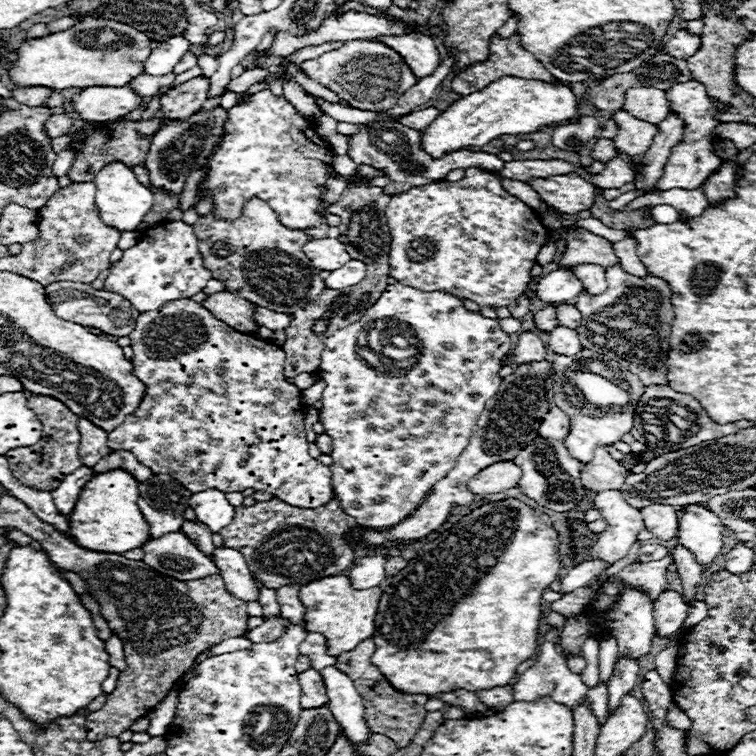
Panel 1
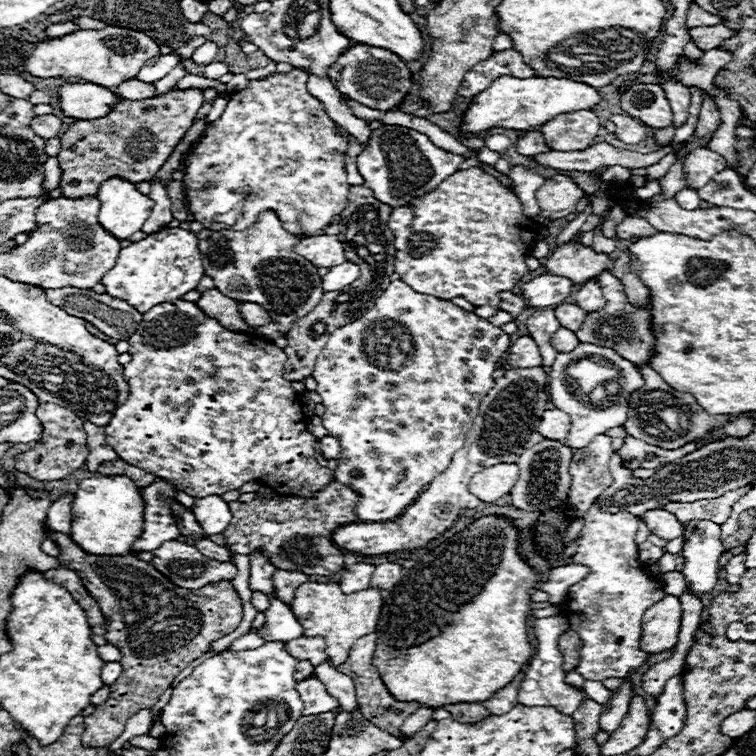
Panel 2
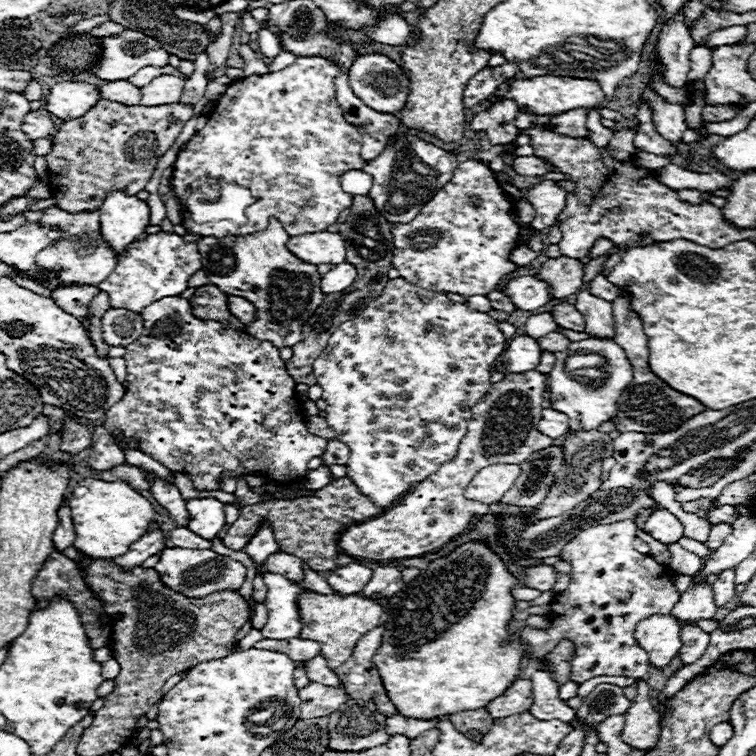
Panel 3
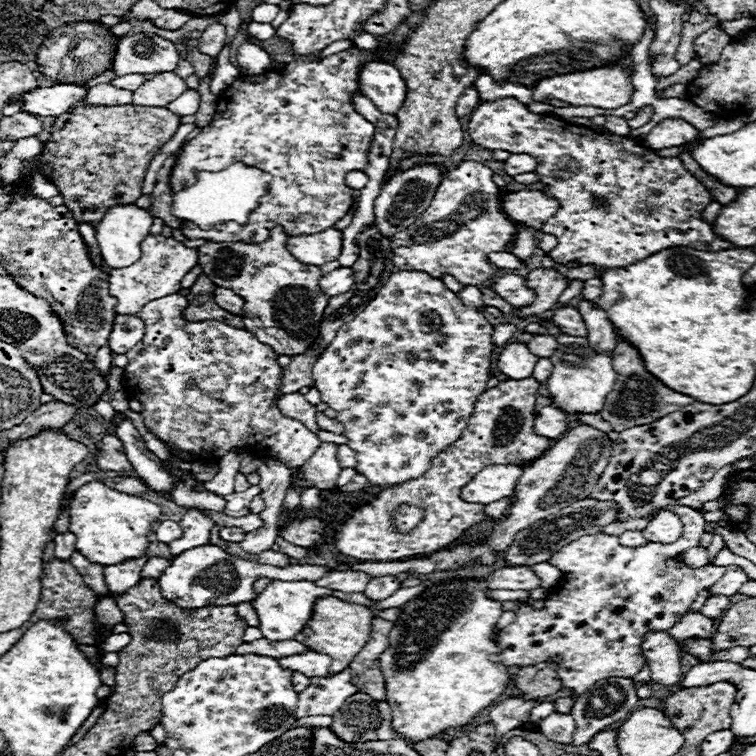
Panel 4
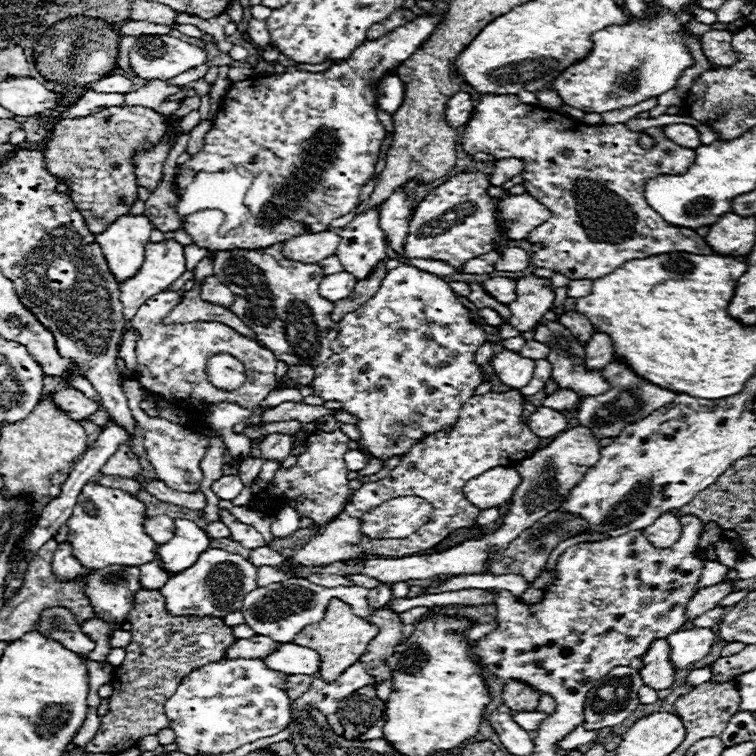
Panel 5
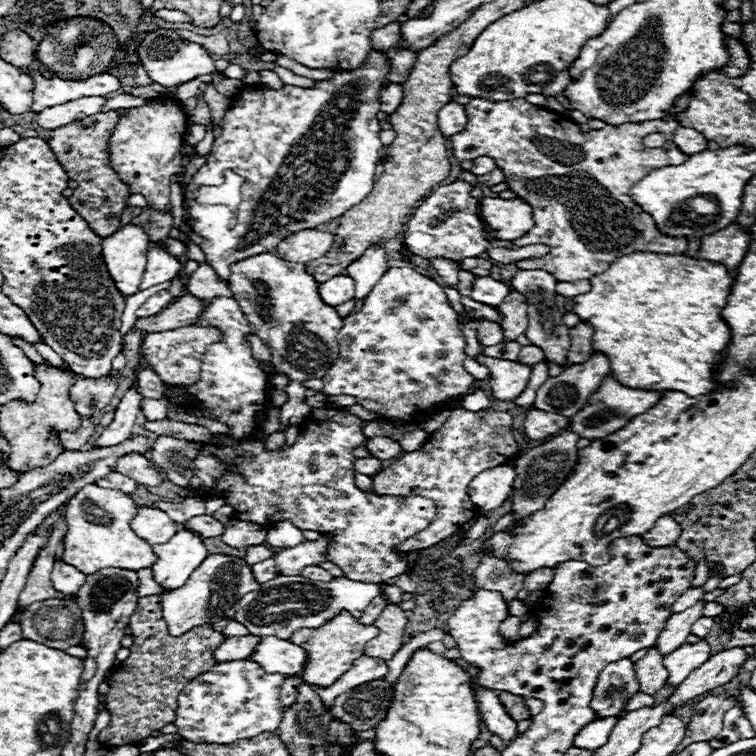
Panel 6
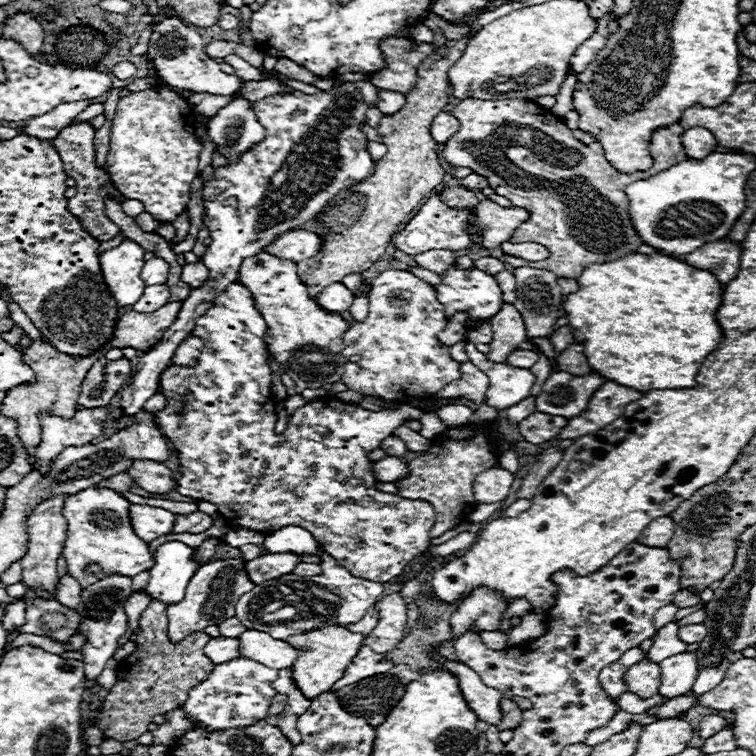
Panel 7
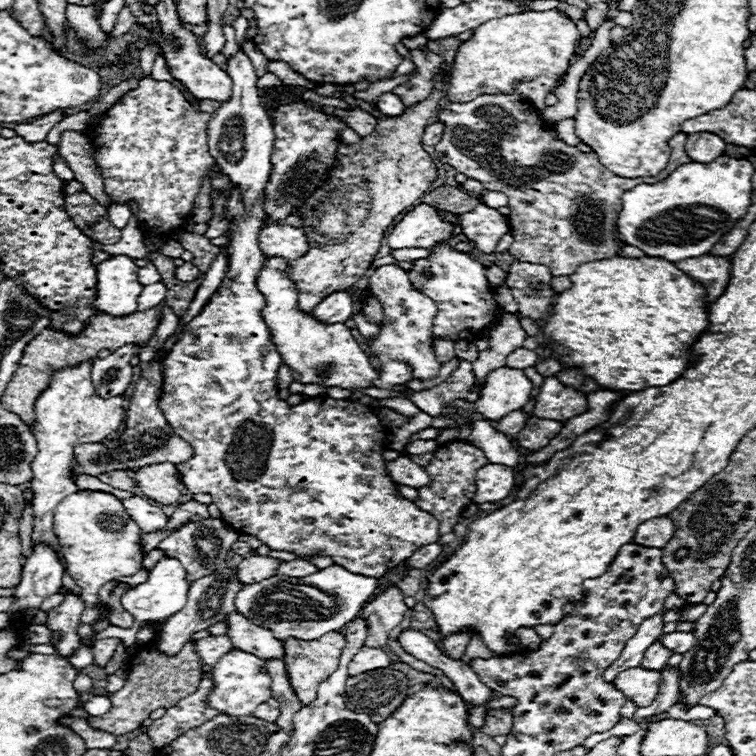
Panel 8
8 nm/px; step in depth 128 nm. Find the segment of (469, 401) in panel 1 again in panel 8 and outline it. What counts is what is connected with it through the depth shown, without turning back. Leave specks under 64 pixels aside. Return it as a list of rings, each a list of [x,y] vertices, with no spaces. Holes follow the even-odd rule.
[[[386,264],[386,266],[380,266],[374,270],[374,274],[370,276],[370,292],[374,296],[378,296],[378,300],[384,306],[384,314],[386,314],[386,320],[380,326],[380,336],[376,340],[366,340],[372,354],[376,354],[382,362],[382,368],[378,370],[380,378],[374,382],[374,386],[392,388],[396,384],[404,384],[414,378],[426,380],[426,378],[438,376],[440,364],[436,362],[436,356],[432,354],[432,348],[430,348],[432,320],[438,312],[436,304],[428,296],[416,292],[408,280],[406,270],[398,268],[396,264]],[[406,360],[412,364],[414,372],[410,372],[406,368],[406,364],[404,364]]]

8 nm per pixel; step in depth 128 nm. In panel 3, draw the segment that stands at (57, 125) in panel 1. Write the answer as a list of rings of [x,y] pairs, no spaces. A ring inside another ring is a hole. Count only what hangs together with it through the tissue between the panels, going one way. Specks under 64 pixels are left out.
[[[30,110],[24,116],[22,130],[24,130],[24,134],[28,134],[28,138],[36,140],[36,138],[50,136],[54,132],[54,124],[52,124],[50,114],[46,110]]]

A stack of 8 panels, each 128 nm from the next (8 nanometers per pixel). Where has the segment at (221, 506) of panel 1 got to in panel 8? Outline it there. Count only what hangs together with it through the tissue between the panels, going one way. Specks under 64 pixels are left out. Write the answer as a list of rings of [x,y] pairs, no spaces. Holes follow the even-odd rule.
[[[162,556],[160,562],[150,570],[150,578],[144,584],[134,586],[132,590],[128,590],[122,596],[122,606],[138,622],[160,622],[160,624],[164,624],[172,614],[176,614],[176,612],[180,612],[180,608],[184,608],[188,588],[190,586],[184,578],[184,568],[180,566],[180,562],[176,558]]]

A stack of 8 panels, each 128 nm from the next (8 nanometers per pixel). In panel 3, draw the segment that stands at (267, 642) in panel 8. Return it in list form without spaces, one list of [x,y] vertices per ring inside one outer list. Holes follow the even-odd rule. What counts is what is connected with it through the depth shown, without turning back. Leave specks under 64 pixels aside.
[[[318,654],[314,656],[312,660],[306,660],[306,662],[300,662],[300,666],[306,666],[306,674],[310,678],[310,682],[320,682],[320,684],[328,684],[328,686],[340,686],[340,678],[336,676],[336,672],[330,670],[328,666],[328,660]]]

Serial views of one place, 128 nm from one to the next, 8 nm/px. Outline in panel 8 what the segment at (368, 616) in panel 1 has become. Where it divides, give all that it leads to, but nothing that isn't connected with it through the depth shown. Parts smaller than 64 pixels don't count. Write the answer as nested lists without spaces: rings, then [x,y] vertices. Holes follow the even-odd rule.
[[[338,632],[324,634],[322,638],[312,640],[312,642],[304,642],[304,640],[296,640],[296,638],[284,640],[284,650],[286,650],[284,664],[288,670],[288,680],[290,680],[290,686],[294,688],[294,694],[300,698],[300,702],[304,706],[316,698],[318,684],[338,668],[338,656],[340,656],[344,644],[346,644],[346,640]]]

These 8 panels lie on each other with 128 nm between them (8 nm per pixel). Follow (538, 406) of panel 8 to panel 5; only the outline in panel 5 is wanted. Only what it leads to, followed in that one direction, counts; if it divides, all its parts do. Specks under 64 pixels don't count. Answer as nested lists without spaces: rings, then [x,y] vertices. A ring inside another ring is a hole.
[[[594,332],[586,344],[584,364],[588,366],[588,370],[604,370],[604,366],[612,362],[612,358],[614,358],[614,350],[610,338],[602,332]],[[556,388],[552,394],[542,398],[544,406],[552,406],[552,410],[560,410],[564,414],[578,410],[580,402],[582,398],[574,390],[568,390],[568,388]]]

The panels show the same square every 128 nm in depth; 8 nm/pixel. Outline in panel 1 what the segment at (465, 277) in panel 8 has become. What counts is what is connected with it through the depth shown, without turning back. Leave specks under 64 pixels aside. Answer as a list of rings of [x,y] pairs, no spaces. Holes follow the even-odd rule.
[[[554,270],[540,276],[534,284],[534,294],[546,304],[564,304],[576,298],[584,290],[582,282],[570,270]]]

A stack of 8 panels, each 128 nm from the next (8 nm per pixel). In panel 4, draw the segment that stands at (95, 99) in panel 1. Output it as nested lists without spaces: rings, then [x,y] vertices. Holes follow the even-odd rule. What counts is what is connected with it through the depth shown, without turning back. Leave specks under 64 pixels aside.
[[[54,84],[50,88],[36,88],[28,90],[20,96],[22,100],[22,110],[28,114],[38,114],[38,116],[60,116],[80,104],[86,96],[86,90],[76,84]]]

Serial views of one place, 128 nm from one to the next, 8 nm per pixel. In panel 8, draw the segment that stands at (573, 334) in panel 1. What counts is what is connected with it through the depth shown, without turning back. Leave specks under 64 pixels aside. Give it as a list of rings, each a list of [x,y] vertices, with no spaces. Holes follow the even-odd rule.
[[[520,348],[520,350],[514,350],[512,354],[508,354],[506,366],[508,368],[516,368],[516,370],[524,370],[528,366],[534,366],[536,362],[538,362],[538,354],[536,352]]]

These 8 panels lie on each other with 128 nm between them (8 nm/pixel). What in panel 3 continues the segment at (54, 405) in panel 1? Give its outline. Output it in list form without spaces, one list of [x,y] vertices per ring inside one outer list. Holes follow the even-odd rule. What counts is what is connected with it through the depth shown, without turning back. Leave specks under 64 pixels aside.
[[[66,420],[62,428],[62,450],[68,454],[78,454],[92,444],[92,434],[78,422]]]

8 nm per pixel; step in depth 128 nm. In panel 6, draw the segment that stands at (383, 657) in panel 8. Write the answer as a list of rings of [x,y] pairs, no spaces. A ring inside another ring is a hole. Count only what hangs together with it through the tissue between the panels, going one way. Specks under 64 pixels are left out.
[[[364,654],[364,656],[360,656],[360,658],[352,664],[352,668],[350,668],[346,674],[342,674],[332,686],[328,686],[328,688],[316,688],[316,692],[318,692],[318,696],[322,698],[322,702],[324,702],[326,706],[332,706],[332,704],[334,704],[334,698],[336,698],[338,694],[344,694],[346,690],[356,688],[356,686],[360,686],[360,684],[364,684],[364,682],[384,678],[386,674],[388,674],[388,666],[386,666],[384,660],[368,658],[368,656]]]

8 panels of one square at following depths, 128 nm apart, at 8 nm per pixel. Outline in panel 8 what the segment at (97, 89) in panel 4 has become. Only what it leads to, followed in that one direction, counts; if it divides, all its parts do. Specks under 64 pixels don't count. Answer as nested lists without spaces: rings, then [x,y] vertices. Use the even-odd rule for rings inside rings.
[[[56,110],[44,118],[36,118],[32,122],[22,122],[20,126],[14,128],[14,132],[22,138],[26,138],[28,142],[42,142],[46,140],[46,134],[52,130],[54,124],[58,124],[62,120],[62,110]]]

